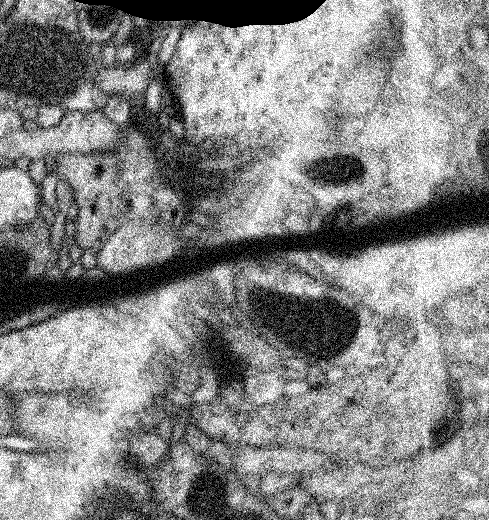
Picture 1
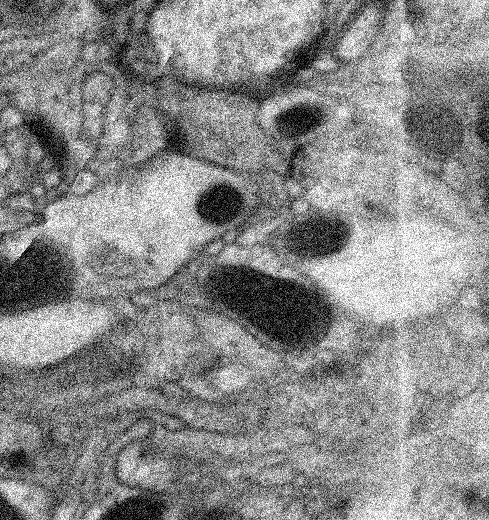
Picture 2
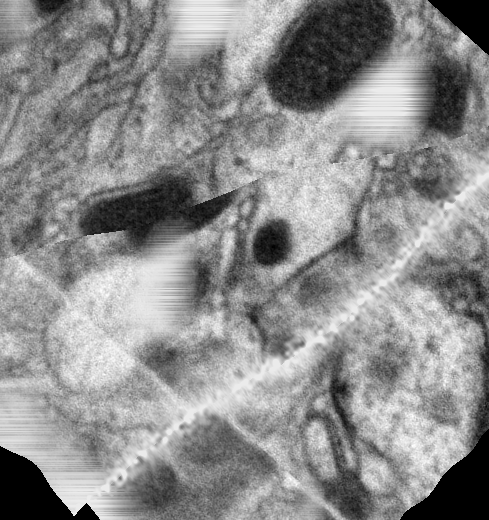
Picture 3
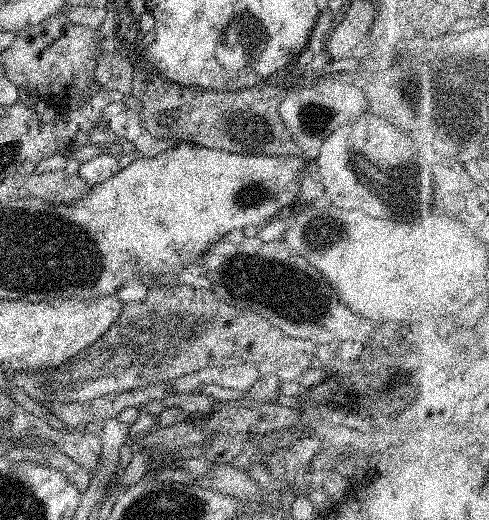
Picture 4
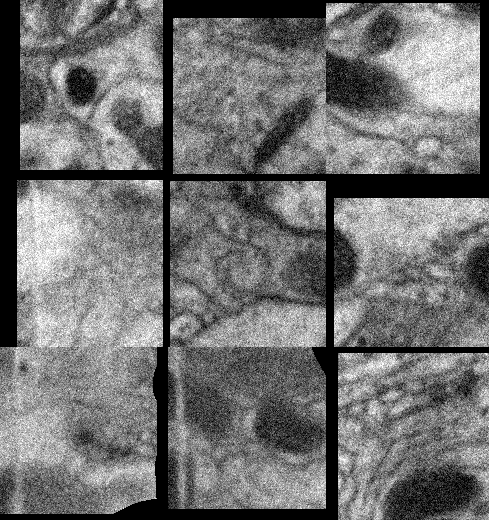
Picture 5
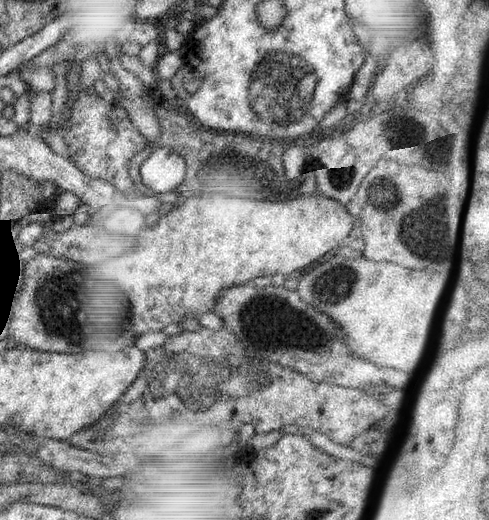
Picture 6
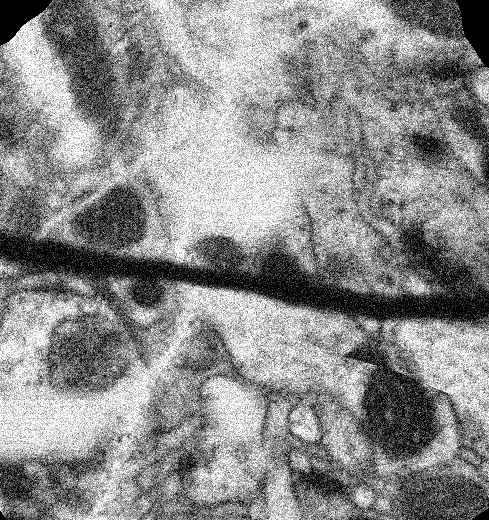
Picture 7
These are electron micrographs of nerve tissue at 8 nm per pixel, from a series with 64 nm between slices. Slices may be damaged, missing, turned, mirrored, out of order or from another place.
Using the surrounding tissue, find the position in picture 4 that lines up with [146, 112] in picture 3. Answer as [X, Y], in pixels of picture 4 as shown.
[197, 353]

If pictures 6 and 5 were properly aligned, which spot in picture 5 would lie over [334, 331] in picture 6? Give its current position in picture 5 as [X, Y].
[375, 82]

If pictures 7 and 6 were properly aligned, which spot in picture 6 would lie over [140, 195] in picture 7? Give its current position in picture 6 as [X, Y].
[436, 261]

